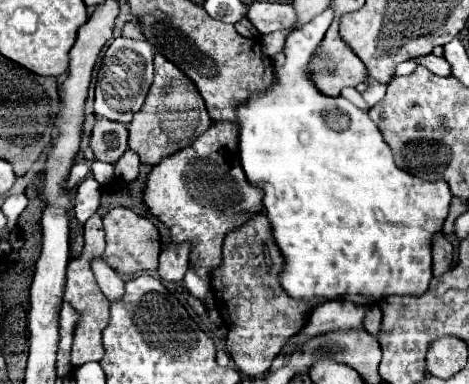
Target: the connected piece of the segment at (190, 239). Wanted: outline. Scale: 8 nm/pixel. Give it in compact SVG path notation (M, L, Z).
M229 121L213 123L193 145L155 165L147 175L143 199L151 215L167 225L173 243L191 245L191 269L199 277L205 277L207 283L213 269L223 261L221 247L225 235L263 211L263 189L245 181L237 153L237 125Z

